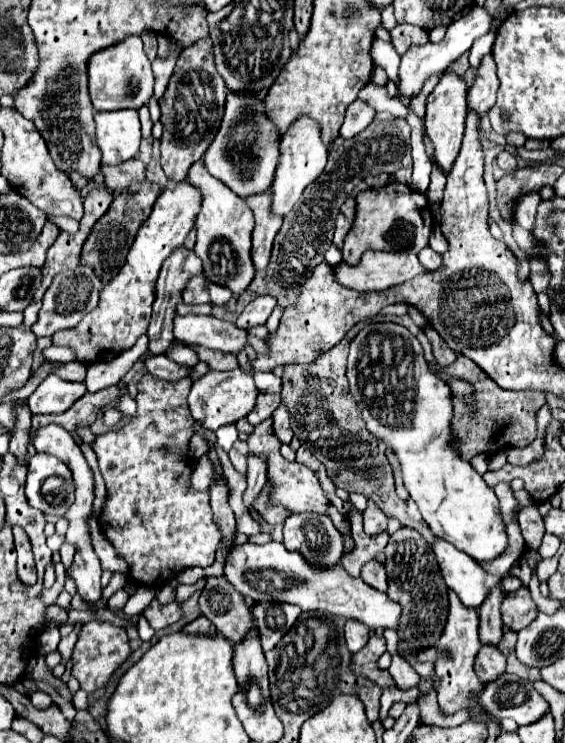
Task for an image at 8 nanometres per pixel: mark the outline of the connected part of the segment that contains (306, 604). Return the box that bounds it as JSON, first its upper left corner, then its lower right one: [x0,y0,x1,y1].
[224,541,400,631]

